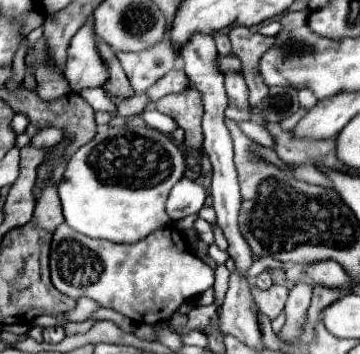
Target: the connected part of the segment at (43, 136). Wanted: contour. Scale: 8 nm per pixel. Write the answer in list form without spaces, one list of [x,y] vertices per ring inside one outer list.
[[[39,129],[37,135],[31,139],[31,143],[33,143],[35,147],[49,149],[49,147],[53,147],[53,145],[59,143],[59,139],[63,137],[61,133],[63,133],[61,129]]]

